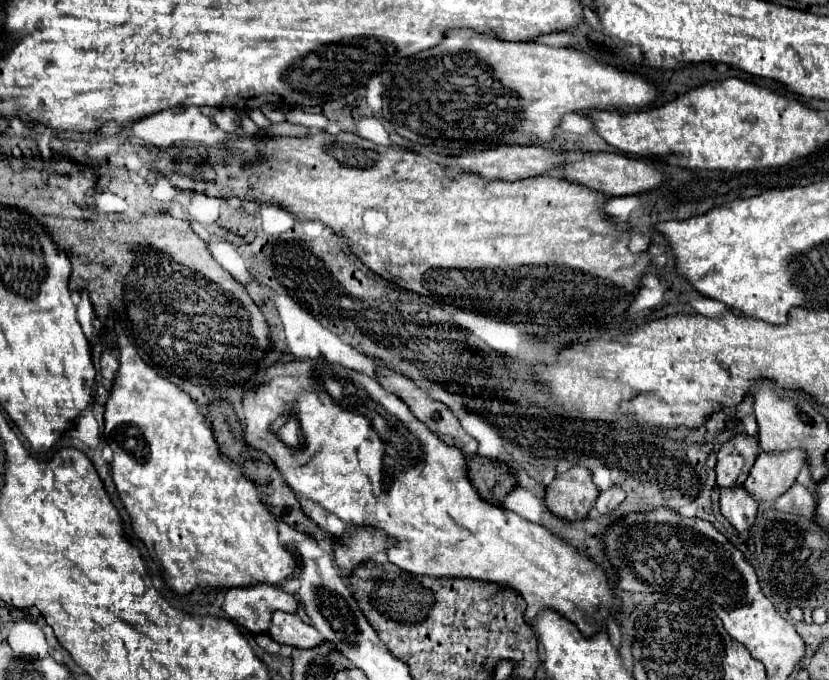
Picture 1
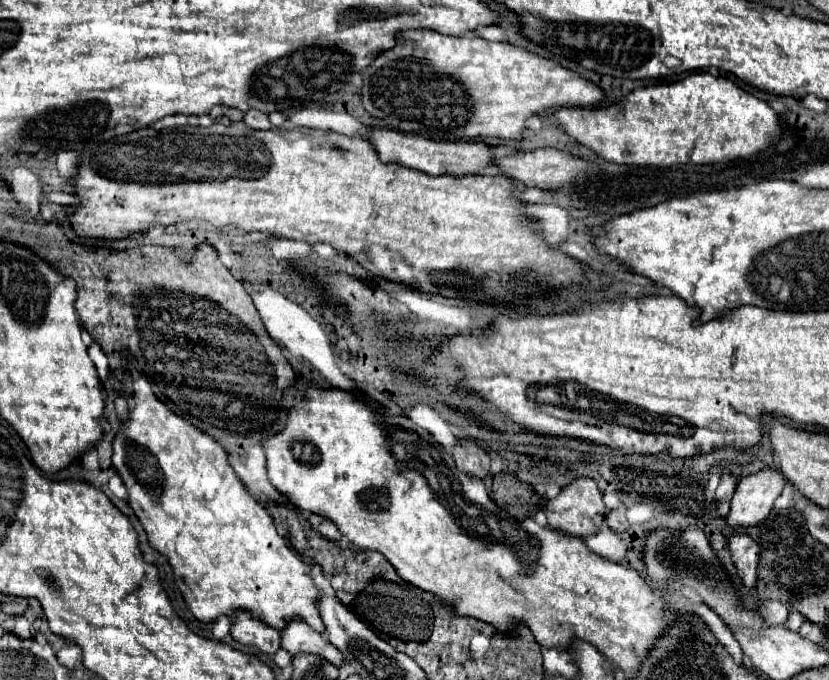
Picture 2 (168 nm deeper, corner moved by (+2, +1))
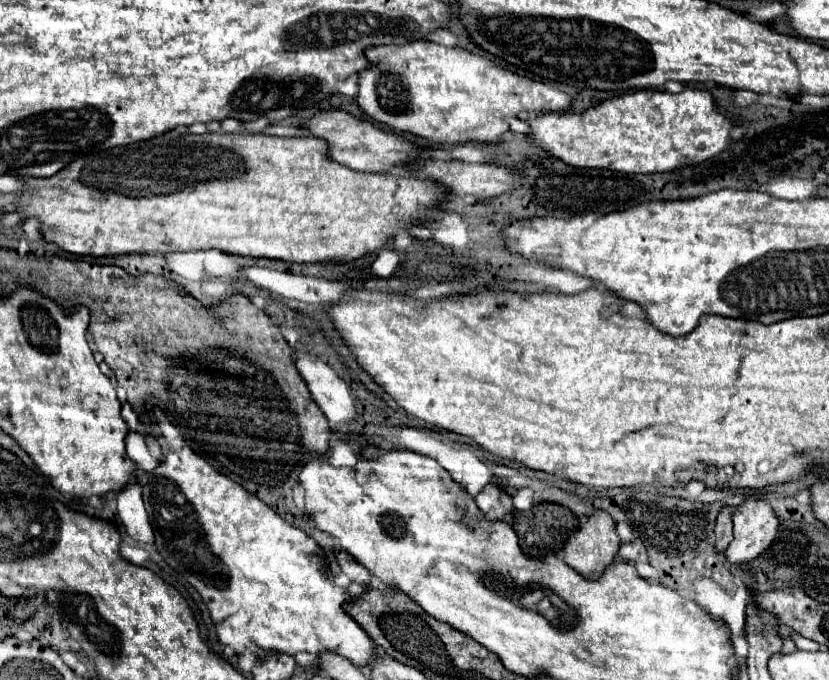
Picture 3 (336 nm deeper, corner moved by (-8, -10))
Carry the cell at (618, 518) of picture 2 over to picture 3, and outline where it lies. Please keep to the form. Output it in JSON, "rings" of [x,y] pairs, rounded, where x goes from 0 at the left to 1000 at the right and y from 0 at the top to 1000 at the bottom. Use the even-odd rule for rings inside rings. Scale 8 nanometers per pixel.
{"rings":[[[765,794],[760,800],[753,800],[748,803],[748,812],[745,818],[753,824],[753,826],[782,826],[782,818],[779,818],[779,806],[772,794]]]}

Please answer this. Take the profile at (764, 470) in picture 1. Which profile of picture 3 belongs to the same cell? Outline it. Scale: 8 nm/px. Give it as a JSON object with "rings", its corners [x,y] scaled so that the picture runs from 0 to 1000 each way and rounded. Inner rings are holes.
{"rings":[[[900,735],[883,756],[885,794],[876,806],[881,829],[900,829],[914,821],[934,794],[938,779],[936,753],[922,735]]]}

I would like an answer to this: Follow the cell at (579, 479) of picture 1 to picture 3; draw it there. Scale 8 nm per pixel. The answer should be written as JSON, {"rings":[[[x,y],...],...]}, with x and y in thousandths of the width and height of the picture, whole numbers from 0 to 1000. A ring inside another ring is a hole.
{"rings":[[[717,753],[680,806],[680,826],[709,853],[719,853],[741,826],[748,806],[741,765],[731,753]]]}

